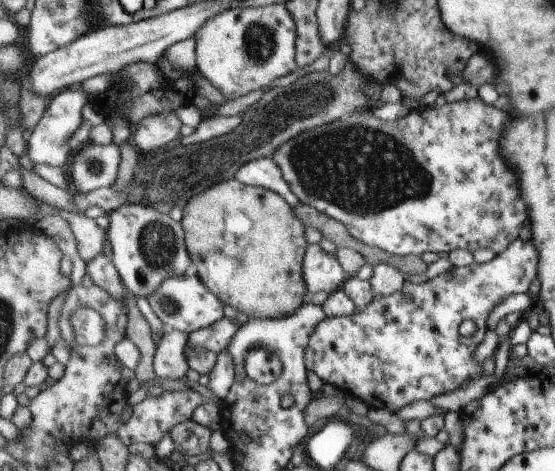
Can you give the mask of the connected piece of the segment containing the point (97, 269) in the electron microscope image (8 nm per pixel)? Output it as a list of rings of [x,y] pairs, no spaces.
[[[101,254],[92,261],[85,262],[85,265],[85,272],[90,276],[93,284],[104,288],[125,307],[125,294],[121,288],[121,281],[123,280],[114,261]]]

